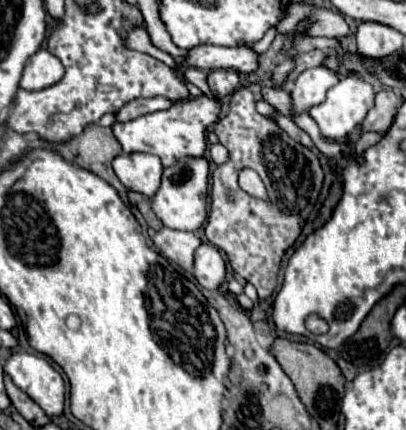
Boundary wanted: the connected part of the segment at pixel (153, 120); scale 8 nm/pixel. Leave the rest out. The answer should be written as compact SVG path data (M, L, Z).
M205 94L197 98L187 98L175 102L169 110L153 112L139 116L129 122L115 122L113 124L113 134L123 146L125 154L131 152L149 152L161 158L163 166L171 166L179 158L185 156L203 156L207 148L207 128L213 126L219 120L221 112L221 102L211 100Z

